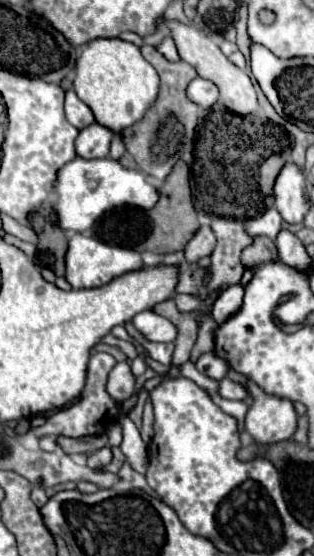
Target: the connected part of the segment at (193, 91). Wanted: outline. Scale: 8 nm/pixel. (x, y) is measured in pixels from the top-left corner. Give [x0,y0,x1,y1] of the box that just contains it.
[186,77,218,109]

